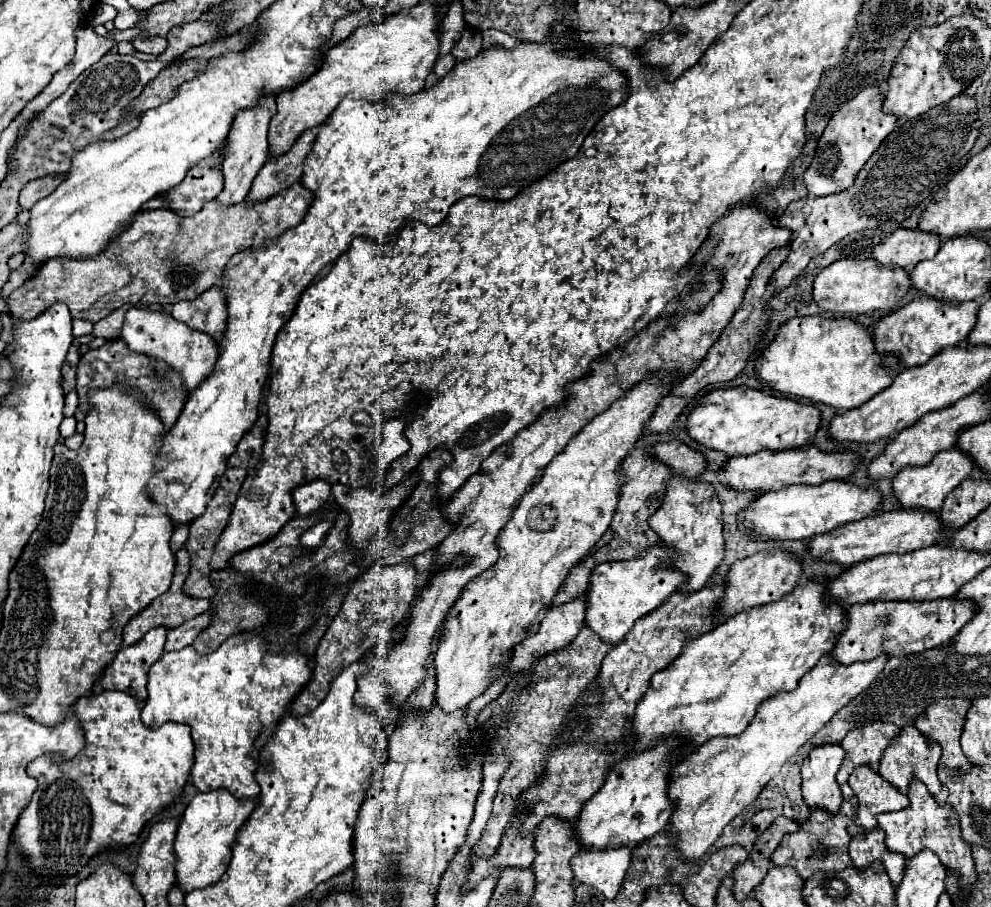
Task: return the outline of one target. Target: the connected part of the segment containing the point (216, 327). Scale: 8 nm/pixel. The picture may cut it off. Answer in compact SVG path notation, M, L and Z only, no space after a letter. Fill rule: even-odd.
M220 285L204 291L192 301L178 301L170 315L192 329L200 329L218 339L226 329L226 295Z

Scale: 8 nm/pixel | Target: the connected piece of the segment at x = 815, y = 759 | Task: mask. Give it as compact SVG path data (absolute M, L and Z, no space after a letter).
M822 745L814 747L808 759L802 765L802 779L812 779L812 809L824 809L836 813L842 805L842 793L836 783L836 773L844 761L844 749L840 745Z

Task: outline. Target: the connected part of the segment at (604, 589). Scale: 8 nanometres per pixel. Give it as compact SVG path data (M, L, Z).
M656 545L644 551L644 555L634 557L630 561L608 561L596 565L596 569L592 569L590 573L586 589L588 613L584 617L584 625L598 633L598 637L606 643L618 645L620 641L624 641L624 637L640 617L658 609L678 589L678 585L684 583L684 573L668 569L668 559L672 557L672 551L664 549L662 545Z

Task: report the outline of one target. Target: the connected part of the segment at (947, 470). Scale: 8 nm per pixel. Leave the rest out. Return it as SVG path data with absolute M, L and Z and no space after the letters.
M950 449L950 451L940 451L938 457L932 459L930 465L926 467L906 467L902 473L898 473L892 481L892 491L896 501L902 505L902 509L924 509L924 511L934 511L938 513L946 495L956 489L972 471L974 463L968 455Z

